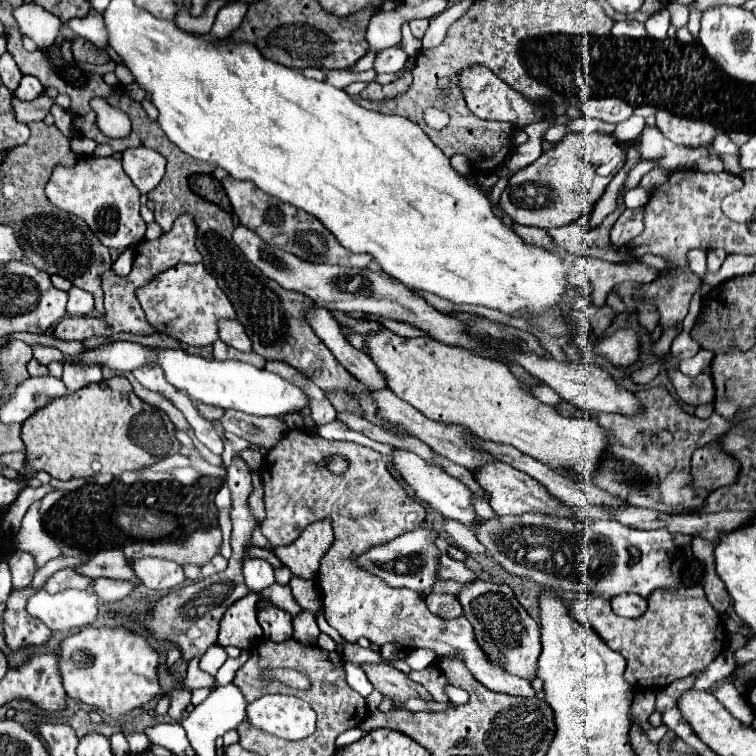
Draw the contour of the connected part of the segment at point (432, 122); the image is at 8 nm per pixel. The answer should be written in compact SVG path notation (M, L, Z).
M427 108L425 110L425 122L431 128L445 128L449 124L449 114L441 112L437 108Z

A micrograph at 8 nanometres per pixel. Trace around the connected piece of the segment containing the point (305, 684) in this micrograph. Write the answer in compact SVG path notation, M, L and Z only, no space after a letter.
M265 670L263 672L263 678L271 678L271 680L277 680L277 682L283 682L287 686L293 686L297 690L305 690L309 688L309 678L301 676L297 670Z

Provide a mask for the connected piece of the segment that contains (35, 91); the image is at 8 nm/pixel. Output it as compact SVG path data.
M23 76L21 82L19 82L19 86L17 86L17 90L15 90L15 96L17 96L19 100L33 100L33 98L37 98L41 92L43 92L43 86L41 86L41 82L39 82L37 78L33 78L33 76Z

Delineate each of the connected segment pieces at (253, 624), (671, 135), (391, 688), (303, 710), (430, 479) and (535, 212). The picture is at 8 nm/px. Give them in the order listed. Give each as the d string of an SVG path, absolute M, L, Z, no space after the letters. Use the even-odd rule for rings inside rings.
M251 592L245 598L237 600L221 618L219 644L221 646L237 646L241 650L249 650L261 642L263 630L257 622L257 602L259 594Z
M657 108L657 128L675 144L683 146L709 146L717 134L715 126L705 120L685 118L671 114L665 108Z
M363 664L363 670L369 678L369 682L379 690L385 698L393 702L393 708L403 708L403 704L409 698L421 698L421 700L433 700L433 696L417 682L409 680L407 674L395 670L387 664Z
M267 694L247 706L247 718L255 728L285 740L307 738L315 730L313 708L287 694Z
M395 450L395 470L401 474L401 478L415 490L415 496L421 500L421 502L427 502L433 510L441 512L443 518L449 518L449 520L455 520L455 522L461 522L463 526L467 528L475 528L481 518L475 514L473 510L473 502L471 502L471 490L465 488L465 484L461 484L457 478L453 476L447 476L441 468L437 466L429 466L423 458L419 458L417 454L409 452L409 450Z
M569 132L533 164L517 170L501 194L501 208L513 222L537 228L565 226L593 210L607 184L623 168L627 158L621 142L607 132Z

